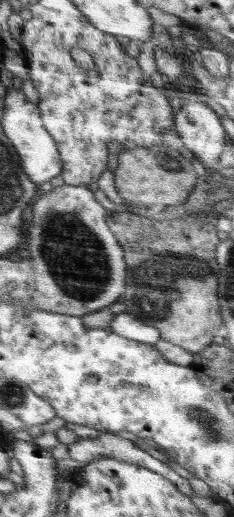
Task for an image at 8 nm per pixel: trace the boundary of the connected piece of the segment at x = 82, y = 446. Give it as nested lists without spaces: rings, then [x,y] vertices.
[[[105,431],[96,437],[82,438],[68,445],[68,455],[74,460],[89,463],[104,457],[112,457],[118,461],[135,463],[148,470],[160,473],[177,486],[177,490],[188,497],[195,495],[190,481],[176,473],[164,458],[156,459],[145,449],[136,445],[133,437],[124,433]]]

